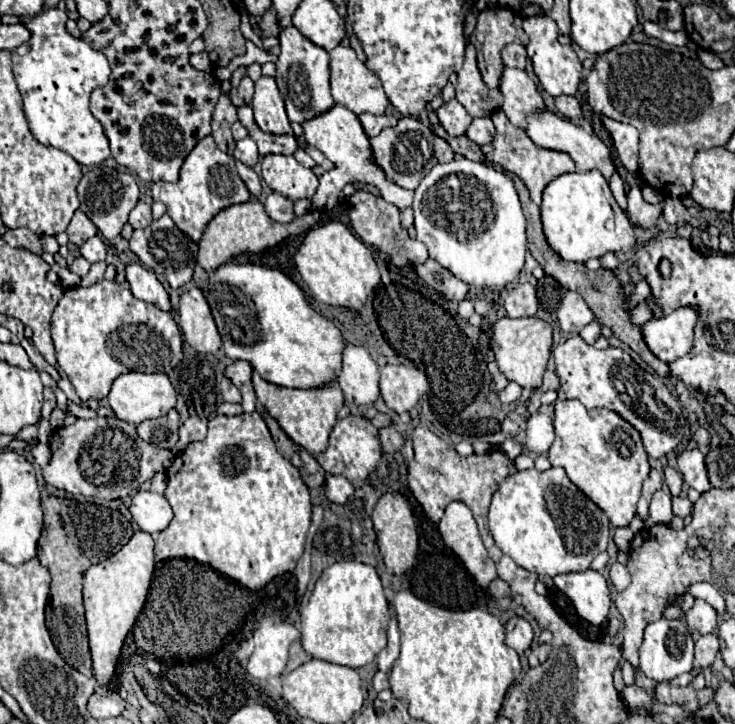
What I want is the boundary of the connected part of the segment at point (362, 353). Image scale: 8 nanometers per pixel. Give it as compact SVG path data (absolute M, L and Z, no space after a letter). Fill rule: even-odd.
M344 344L342 350L342 370L336 376L344 398L354 404L374 404L378 390L378 366L364 346Z

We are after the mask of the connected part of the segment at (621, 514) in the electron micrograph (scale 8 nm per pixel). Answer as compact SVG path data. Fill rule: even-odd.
M556 400L554 430L556 440L548 450L552 466L562 466L568 478L604 510L612 526L628 526L636 516L642 482L650 472L640 434L616 412L606 408L586 410L578 400Z

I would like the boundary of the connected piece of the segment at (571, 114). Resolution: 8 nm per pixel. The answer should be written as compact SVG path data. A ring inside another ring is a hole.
M556 96L554 98L554 104L556 104L556 108L558 108L558 112L562 114L562 116L566 116L566 118L578 118L580 114L582 114L582 108L580 108L580 102L578 102L578 98L576 96Z

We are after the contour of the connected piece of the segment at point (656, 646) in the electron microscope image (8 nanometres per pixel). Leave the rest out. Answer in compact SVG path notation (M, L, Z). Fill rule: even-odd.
M684 616L676 620L660 618L646 626L644 642L640 648L640 670L646 678L654 682L670 682L676 676L692 670L692 658L694 658L694 640L686 626Z

